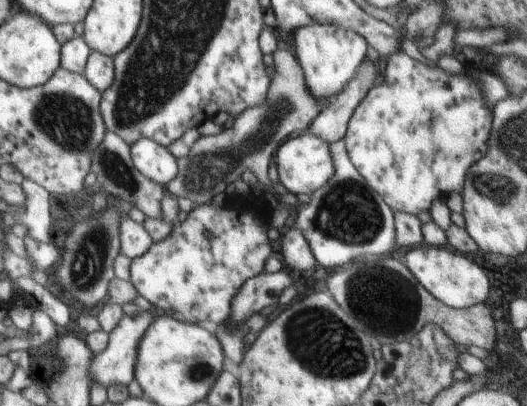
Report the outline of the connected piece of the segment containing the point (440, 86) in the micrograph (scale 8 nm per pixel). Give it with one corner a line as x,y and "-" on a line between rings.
400,51
390,54
387,59
387,67
384,74
385,81
380,82
379,86
374,86
368,90
366,97
358,104
358,107
354,110
352,117
347,125
343,142
345,143
348,157
354,164
354,167
358,170
358,173
362,175
366,184
374,189
376,193
382,195
382,199
386,202
386,205
393,209
393,211
403,211
406,213
412,213
412,215
418,215
420,211
428,211
432,201
434,199
445,199
449,193
461,193
465,184
466,174
469,172
470,167
487,154
488,140
491,132
493,122
493,109
488,106
488,103
484,100
482,89
480,85
470,79
467,74
464,75
452,75
450,72
446,72
440,66
432,66
424,64
422,61
409,57
405,52

